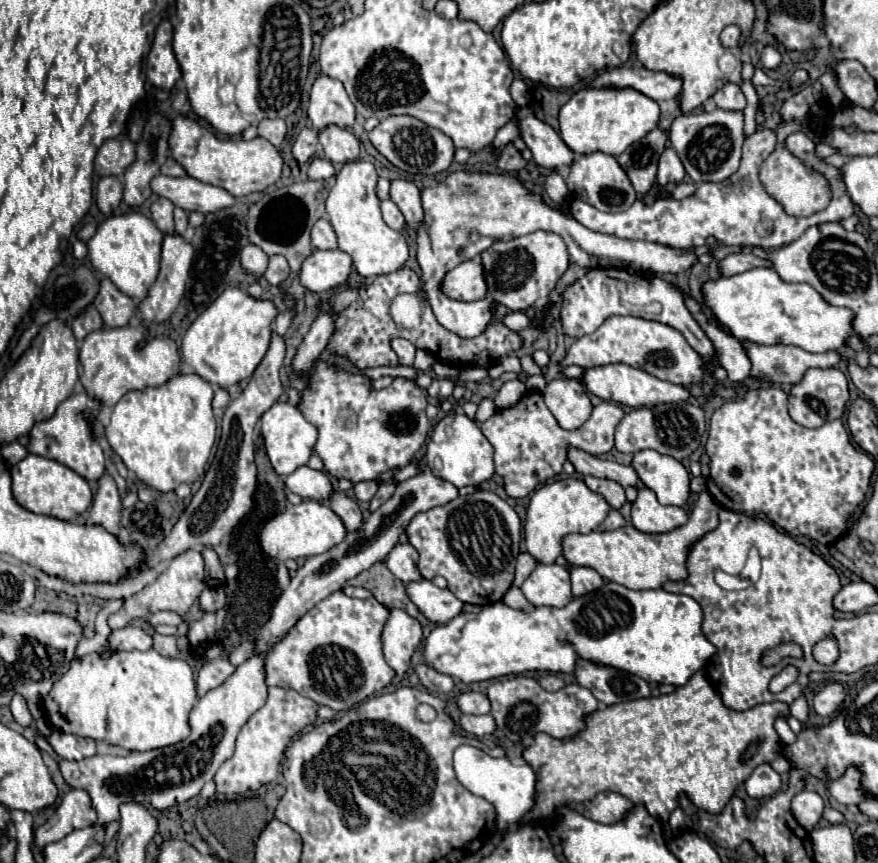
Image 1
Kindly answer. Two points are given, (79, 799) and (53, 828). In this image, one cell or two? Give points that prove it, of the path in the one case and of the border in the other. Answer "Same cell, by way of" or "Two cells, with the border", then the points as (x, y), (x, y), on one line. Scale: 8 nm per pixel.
Same cell, by way of (73, 794), (59, 826)

